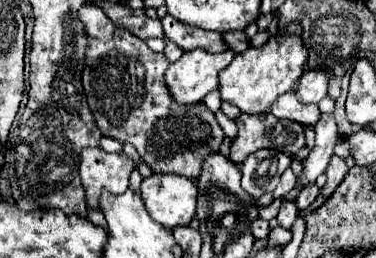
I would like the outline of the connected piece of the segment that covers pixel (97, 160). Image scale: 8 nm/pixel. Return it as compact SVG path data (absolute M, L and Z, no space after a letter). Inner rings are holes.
M101 147L83 149L79 177L85 189L87 207L99 209L99 197L103 191L113 195L125 193L131 171L133 161L125 153L107 153Z

